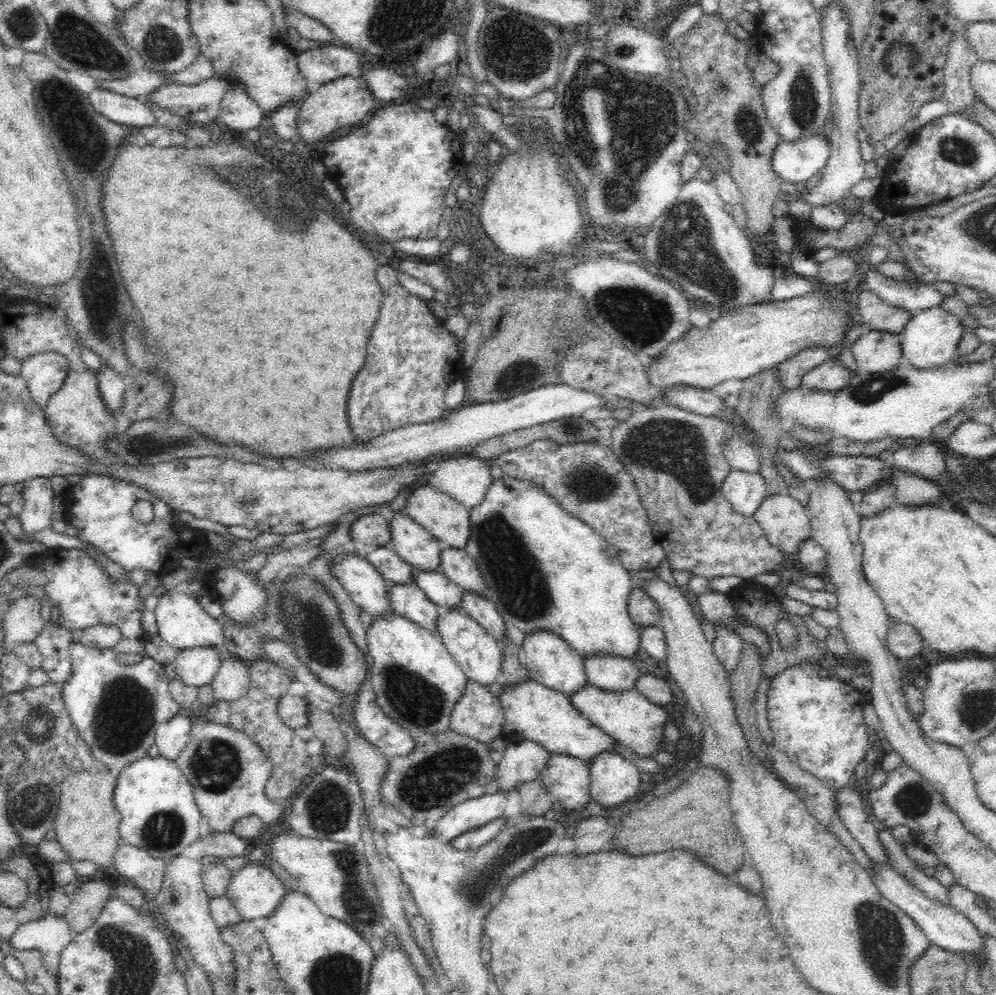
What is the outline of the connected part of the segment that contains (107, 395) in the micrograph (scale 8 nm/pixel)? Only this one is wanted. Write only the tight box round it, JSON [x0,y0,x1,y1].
[95,365,125,414]

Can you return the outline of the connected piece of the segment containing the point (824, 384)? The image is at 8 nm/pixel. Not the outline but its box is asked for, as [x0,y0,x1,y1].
[800,358,854,390]

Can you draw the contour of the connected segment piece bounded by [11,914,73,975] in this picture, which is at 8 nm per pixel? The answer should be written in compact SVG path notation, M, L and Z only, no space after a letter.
M51 914L20 925L11 939L13 948L38 952L46 970L53 975L58 972L62 950L73 940L64 916Z

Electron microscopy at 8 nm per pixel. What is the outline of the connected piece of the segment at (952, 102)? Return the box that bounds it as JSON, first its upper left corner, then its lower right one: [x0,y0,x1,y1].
[943,22,980,115]

